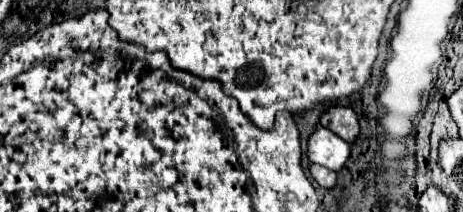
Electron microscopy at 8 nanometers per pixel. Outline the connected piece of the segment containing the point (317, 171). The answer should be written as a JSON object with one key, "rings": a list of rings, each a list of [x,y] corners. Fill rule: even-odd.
{"rings":[[[310,165],[310,171],[312,171],[312,177],[314,181],[324,187],[324,189],[332,189],[336,185],[336,173],[334,171],[328,171],[320,165]]]}

